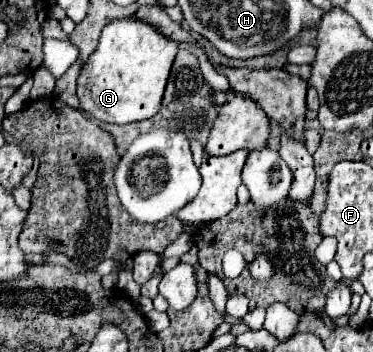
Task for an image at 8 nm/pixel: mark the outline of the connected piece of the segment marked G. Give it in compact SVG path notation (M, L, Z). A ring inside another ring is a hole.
M137 18L113 20L103 28L97 50L89 56L77 80L81 110L109 124L131 124L147 120L161 108L161 98L179 44L161 36Z

